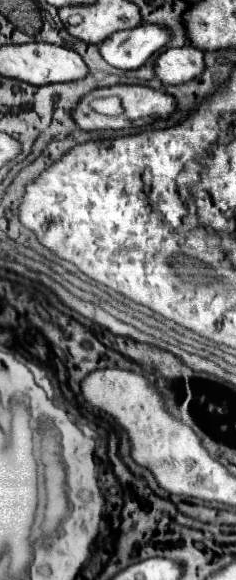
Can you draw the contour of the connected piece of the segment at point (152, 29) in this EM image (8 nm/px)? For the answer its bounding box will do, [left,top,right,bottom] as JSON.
[99,24,169,70]

